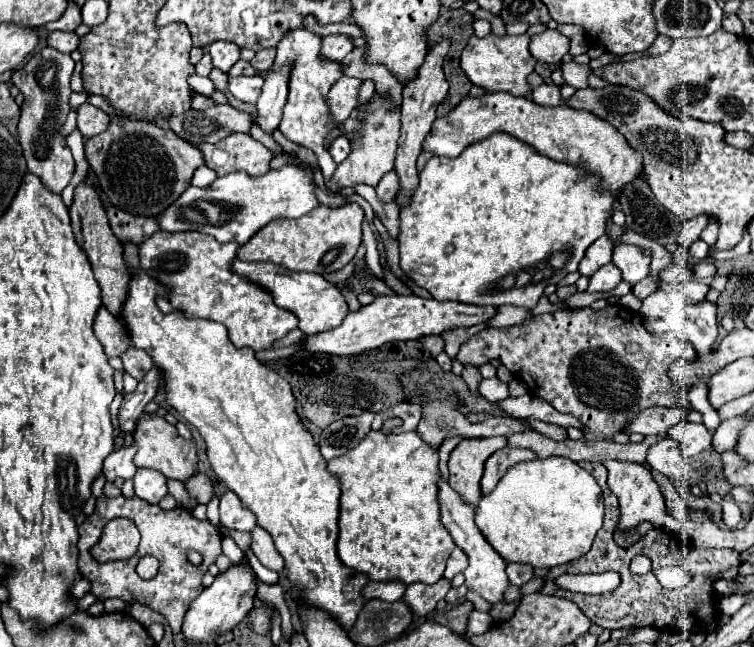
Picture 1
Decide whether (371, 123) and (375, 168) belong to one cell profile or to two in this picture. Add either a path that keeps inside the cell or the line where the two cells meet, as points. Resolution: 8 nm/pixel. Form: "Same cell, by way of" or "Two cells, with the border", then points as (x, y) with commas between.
Same cell, by way of (372, 146)

